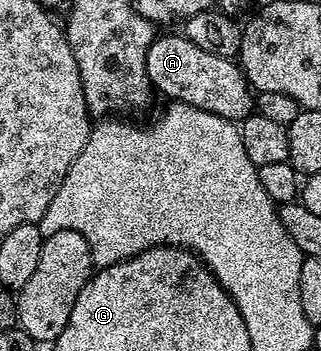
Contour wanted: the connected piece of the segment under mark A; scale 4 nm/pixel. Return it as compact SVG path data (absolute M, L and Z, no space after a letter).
M183 34L157 35L150 50L146 50L146 74L153 89L159 95L161 92L162 95L169 96L169 101L189 104L233 122L243 122L247 116L253 115L254 89L245 78L239 63L235 59L218 58L218 54L201 50Z

